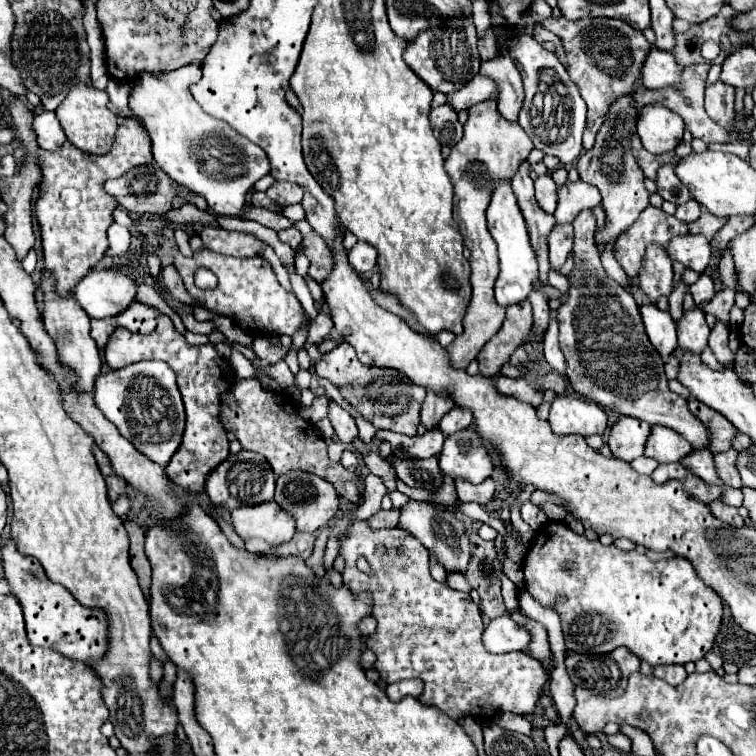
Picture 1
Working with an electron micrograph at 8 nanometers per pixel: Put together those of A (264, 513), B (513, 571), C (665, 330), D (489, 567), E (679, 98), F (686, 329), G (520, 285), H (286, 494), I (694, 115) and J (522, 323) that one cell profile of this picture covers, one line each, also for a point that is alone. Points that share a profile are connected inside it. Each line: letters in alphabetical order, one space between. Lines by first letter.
A
B
C
D
E I
F
G
H
J

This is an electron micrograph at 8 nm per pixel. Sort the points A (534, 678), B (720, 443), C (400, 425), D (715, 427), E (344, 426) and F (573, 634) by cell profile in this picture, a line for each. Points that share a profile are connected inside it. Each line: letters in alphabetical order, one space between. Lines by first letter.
A
B D
C
E
F

